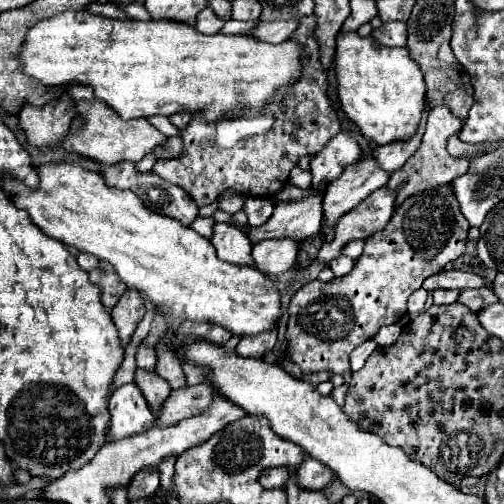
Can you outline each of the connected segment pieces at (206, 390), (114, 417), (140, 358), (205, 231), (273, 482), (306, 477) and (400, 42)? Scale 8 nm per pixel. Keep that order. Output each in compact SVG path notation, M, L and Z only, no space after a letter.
M209 384L171 390L169 398L159 408L159 414L155 414L151 428L167 428L187 416L203 412L211 402L211 394L213 394L213 388Z
M125 384L117 388L109 400L111 412L111 436L113 438L127 438L139 434L151 426L153 412L147 406L145 396L137 388L137 384Z
M141 342L141 344L137 346L135 358L137 358L137 366L147 368L147 370L153 370L153 366L155 366L155 352L153 352L145 342Z
M197 216L195 222L191 224L191 228L193 228L195 232L199 232L201 236L209 238L209 236L211 236L211 226L213 226L213 224L215 224L215 222L213 222L211 218L201 218L201 216Z
M265 468L259 476L259 482L263 488L279 488L285 486L287 478L289 478L287 468Z
M307 458L297 468L297 482L307 490L323 490L327 484L331 484L333 478L333 472L327 470L325 464L319 464L319 460Z
M391 22L391 24L383 24L381 28L375 28L371 38L387 48L397 48L397 46L405 46L407 40L407 26L403 22Z

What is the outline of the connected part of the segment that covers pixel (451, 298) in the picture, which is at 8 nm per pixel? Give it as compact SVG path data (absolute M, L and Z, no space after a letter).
M435 290L433 292L433 304L451 304L457 300L457 290Z

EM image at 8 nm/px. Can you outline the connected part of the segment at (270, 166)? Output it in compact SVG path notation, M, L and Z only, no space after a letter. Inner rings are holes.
M311 14L303 16L299 20L299 28L291 34L293 40L305 46L303 82L291 86L292 88L279 90L262 113L248 112L235 120L218 120L215 124L208 124L203 116L193 116L189 126L181 132L181 138L185 142L185 152L173 160L159 160L153 166L153 172L169 180L171 184L181 186L195 200L197 206L207 206L215 202L215 198L227 189L257 198L269 198L277 194L287 184L289 172L297 166L299 158L317 154L335 134L341 132L337 114L327 98L327 72L321 64L321 52L319 52L319 42L315 38L315 28L317 20L315 14ZM280 103L286 106L285 110L280 111Z

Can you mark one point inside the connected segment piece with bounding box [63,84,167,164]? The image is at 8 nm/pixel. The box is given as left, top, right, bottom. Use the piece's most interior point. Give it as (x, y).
(107, 138)

